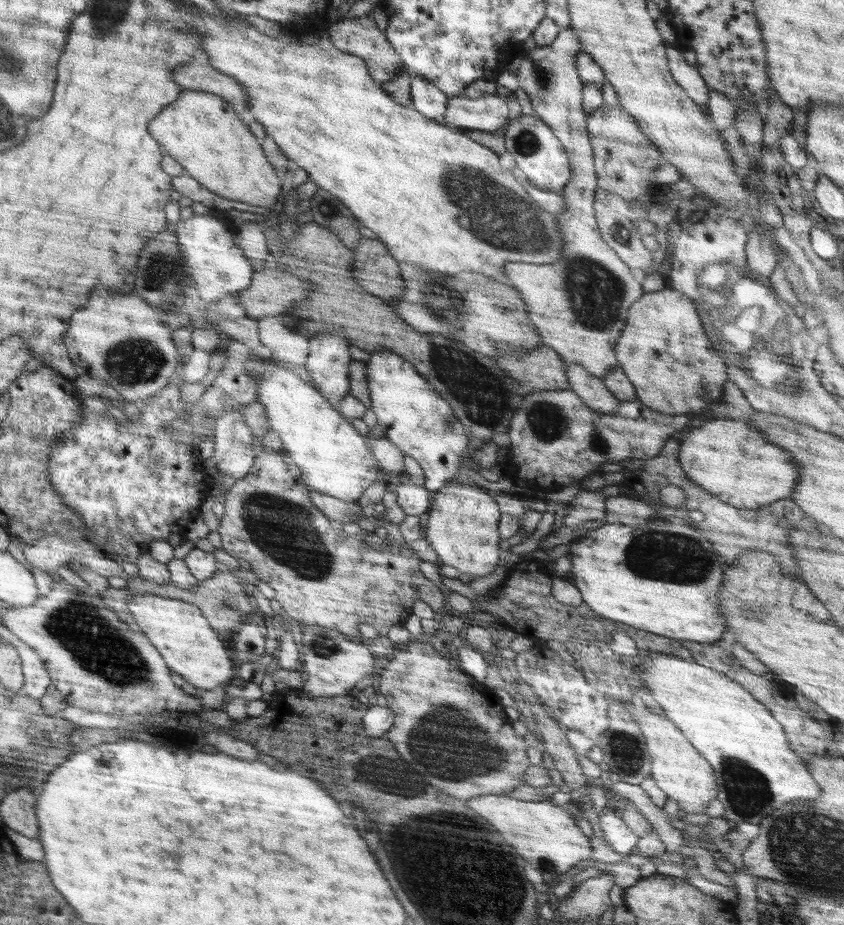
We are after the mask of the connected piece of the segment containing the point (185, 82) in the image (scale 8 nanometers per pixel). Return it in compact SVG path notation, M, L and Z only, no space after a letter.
M188 62L174 68L174 82L186 90L204 91L221 96L236 113L248 110L248 100L245 90L232 78L220 74L210 68L210 64Z

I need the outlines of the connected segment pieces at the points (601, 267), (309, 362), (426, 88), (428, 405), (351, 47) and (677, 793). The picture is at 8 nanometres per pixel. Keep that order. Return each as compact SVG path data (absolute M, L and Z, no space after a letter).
M572 29L561 30L549 46L528 51L516 71L518 84L532 101L535 113L553 130L565 148L571 178L561 194L565 209L555 214L563 240L560 262L541 265L507 262L503 274L511 282L508 285L519 292L526 305L527 317L536 327L542 344L556 350L566 365L579 364L590 374L602 378L618 367L615 346L623 333L628 308L644 292L629 266L602 240L597 230L593 198L599 188L598 178L587 131L587 116L581 106L584 84L576 73L576 56L583 50Z
M327 330L309 339L305 368L315 388L331 404L337 404L349 394L349 366L353 361L350 347L343 334Z
M413 75L411 80L411 106L427 120L434 120L438 123L444 122L446 106L449 98L432 82L423 77Z
M372 351L364 363L370 409L376 415L377 424L392 444L420 464L425 474L424 488L433 493L448 481L461 478L458 469L466 457L468 435L448 403L416 372L412 363L400 355Z
M372 13L358 18L338 20L328 30L328 38L337 50L362 58L370 77L379 85L394 80L396 74L405 67L400 56L388 43L386 36L376 26Z
M650 712L634 715L640 732L646 738L647 749L651 758L651 772L657 786L668 798L676 800L679 809L688 814L704 813L707 804L716 798L718 787L714 776L714 769L710 763L698 754L696 748L684 738L684 734L666 717Z

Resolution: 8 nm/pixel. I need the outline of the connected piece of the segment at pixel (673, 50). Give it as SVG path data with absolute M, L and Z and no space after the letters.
M666 44L666 57L673 80L684 89L696 105L704 108L708 104L709 88L698 70L684 60L682 50L677 44Z

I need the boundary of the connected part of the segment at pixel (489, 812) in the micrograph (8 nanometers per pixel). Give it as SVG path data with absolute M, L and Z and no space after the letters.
M501 793L475 796L466 802L499 831L500 838L512 846L524 862L532 862L532 866L540 870L544 883L550 887L557 882L558 876L568 872L578 862L591 862L590 838L582 833L572 815L551 800L524 801Z

